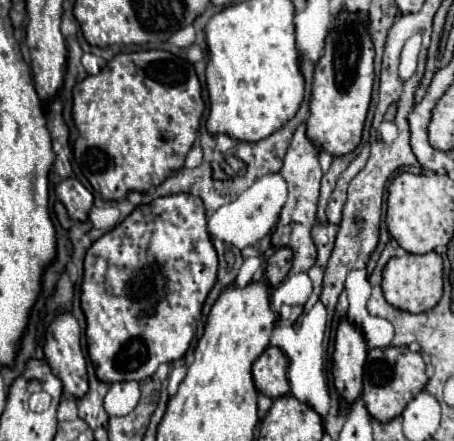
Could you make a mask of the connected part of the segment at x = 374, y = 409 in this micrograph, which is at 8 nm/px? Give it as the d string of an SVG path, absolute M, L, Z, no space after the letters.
M388 346L388 348L374 348L368 350L366 366L364 366L364 390L362 390L362 400L366 402L368 412L380 420L388 422L396 416L402 414L406 404L420 392L424 390L428 382L426 376L426 364L420 352L412 352L406 346Z

